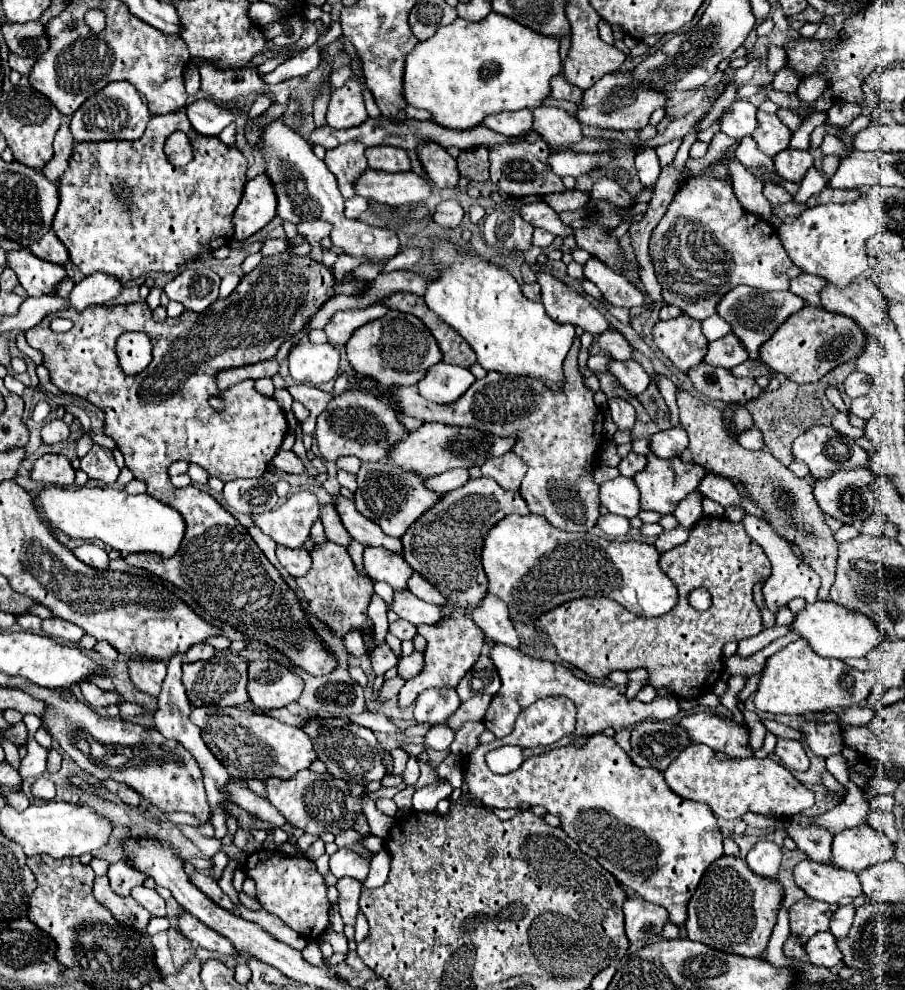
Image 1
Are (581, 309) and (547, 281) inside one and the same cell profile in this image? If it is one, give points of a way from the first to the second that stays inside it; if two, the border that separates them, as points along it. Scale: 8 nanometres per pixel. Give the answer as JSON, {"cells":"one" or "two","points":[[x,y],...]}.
{"cells":"one","points":[[557,286]]}

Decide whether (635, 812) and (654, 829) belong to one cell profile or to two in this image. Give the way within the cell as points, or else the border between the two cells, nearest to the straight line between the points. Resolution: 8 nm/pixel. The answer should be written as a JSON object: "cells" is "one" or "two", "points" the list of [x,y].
{"cells":"one","points":[[647,822]]}

